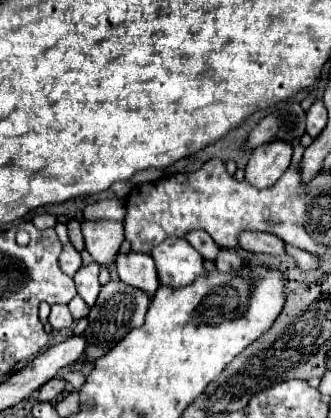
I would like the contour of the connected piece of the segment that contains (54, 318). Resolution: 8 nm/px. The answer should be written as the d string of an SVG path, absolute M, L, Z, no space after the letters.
M52 305L48 323L50 323L54 329L68 329L68 327L72 327L74 319L72 319L72 315L70 315L70 311L68 311L68 305Z

